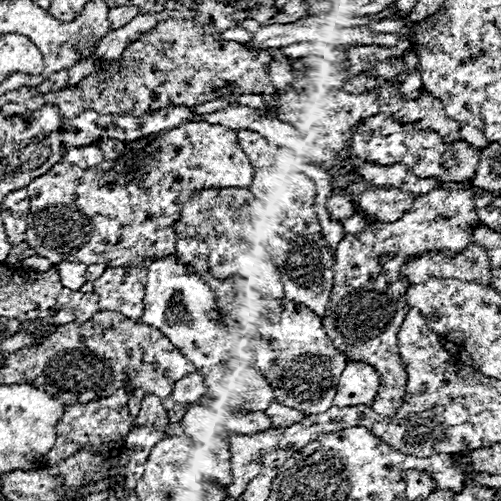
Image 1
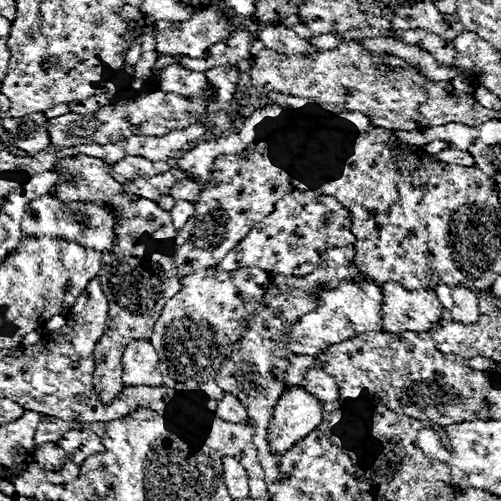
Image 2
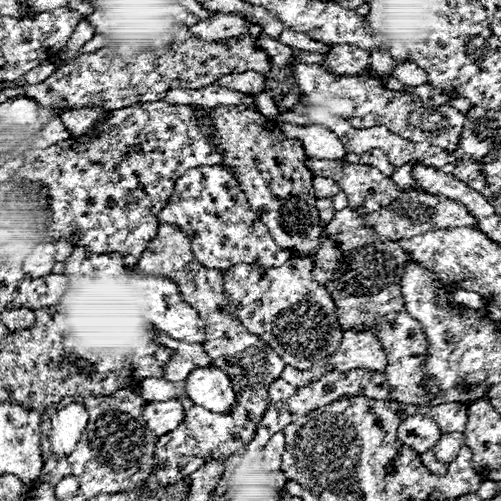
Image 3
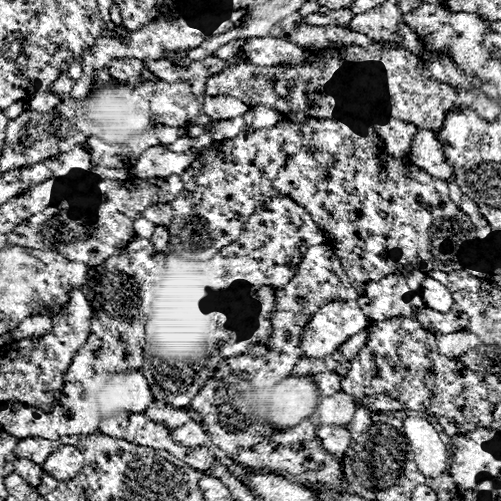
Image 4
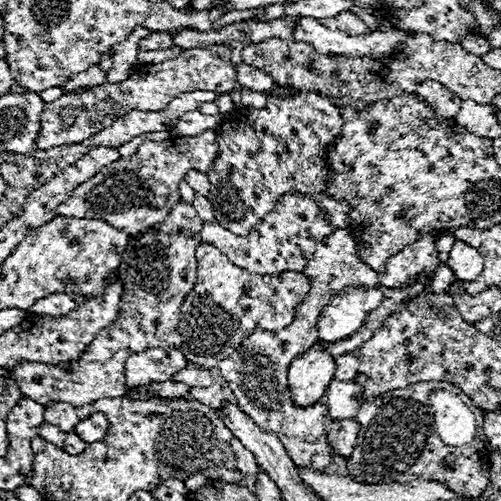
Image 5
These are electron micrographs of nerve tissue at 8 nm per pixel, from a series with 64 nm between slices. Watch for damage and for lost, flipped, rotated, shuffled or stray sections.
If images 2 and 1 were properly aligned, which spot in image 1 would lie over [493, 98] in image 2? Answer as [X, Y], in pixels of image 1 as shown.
[60, 73]

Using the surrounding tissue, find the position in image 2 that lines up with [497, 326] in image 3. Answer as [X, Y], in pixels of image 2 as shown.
[27, 352]

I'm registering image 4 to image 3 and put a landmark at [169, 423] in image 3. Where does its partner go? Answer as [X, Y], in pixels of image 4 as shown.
[333, 440]

